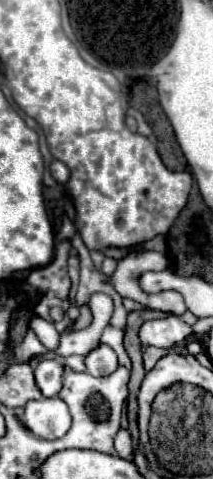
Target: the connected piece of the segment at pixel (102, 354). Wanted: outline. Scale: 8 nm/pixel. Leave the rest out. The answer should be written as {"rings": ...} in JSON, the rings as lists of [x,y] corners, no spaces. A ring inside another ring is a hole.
{"rings":[[[100,345],[96,351],[86,355],[86,367],[88,367],[90,375],[104,377],[118,369],[118,357],[116,357],[114,349],[108,349],[108,345]]]}

